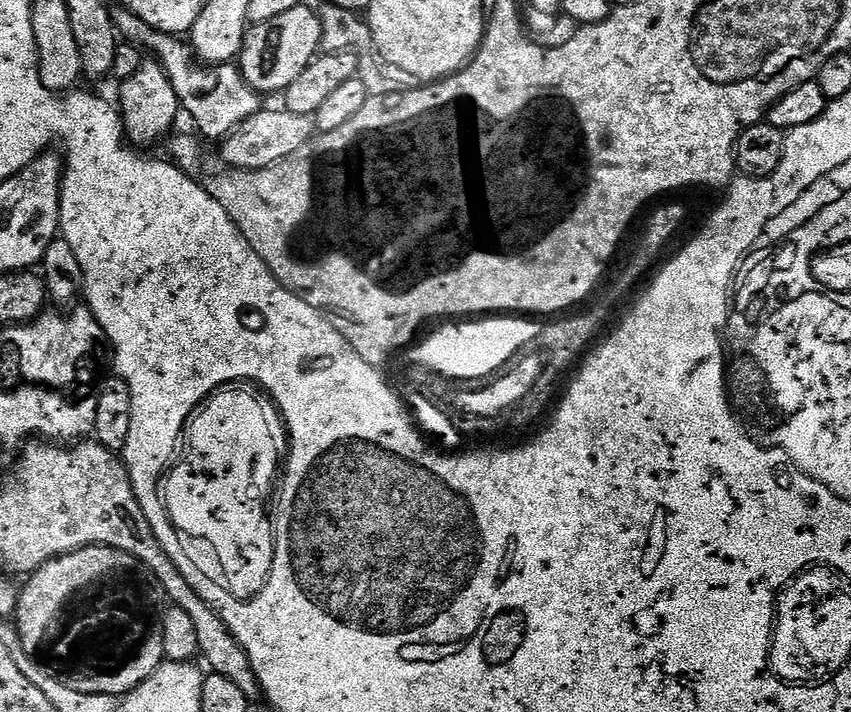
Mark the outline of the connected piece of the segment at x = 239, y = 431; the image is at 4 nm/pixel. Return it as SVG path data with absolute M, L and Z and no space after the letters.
M220 390L208 397L195 412L192 413L186 425L186 444L188 440L188 450L186 458L180 465L177 463L175 467L167 473L166 483L162 488L162 499L164 507L168 510L168 519L172 521L179 533L186 532L193 539L199 541L203 536L208 537L210 544L215 544L218 558L222 559L225 571L228 571L227 581L232 582L232 589L239 596L252 596L252 592L256 592L256 588L260 588L260 584L264 584L264 572L268 572L268 560L271 559L272 544L268 541L268 526L264 524L264 491L271 484L277 483L278 476L276 471L281 471L282 456L280 460L280 447L286 444L286 425L282 419L281 413L278 411L275 403L271 399L265 398L263 395L255 396L252 392L232 392L236 390Z

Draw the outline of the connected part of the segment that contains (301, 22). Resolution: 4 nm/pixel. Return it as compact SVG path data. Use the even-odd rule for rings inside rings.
M307 6L286 10L286 14L278 14L278 18L270 18L261 24L252 24L244 36L244 45L238 57L238 67L244 81L255 92L283 94L290 82L294 82L294 78L298 78L298 74L302 74L302 70L306 70L306 66L316 59L321 38L319 15Z

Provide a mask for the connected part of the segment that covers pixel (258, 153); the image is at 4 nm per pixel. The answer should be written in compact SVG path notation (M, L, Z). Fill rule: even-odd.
M287 110L279 111L256 112L219 145L220 156L228 163L225 165L229 169L253 172L259 168L273 168L276 163L286 159L290 154L300 152L302 146L306 146L308 141L313 139L313 117L290 114Z

